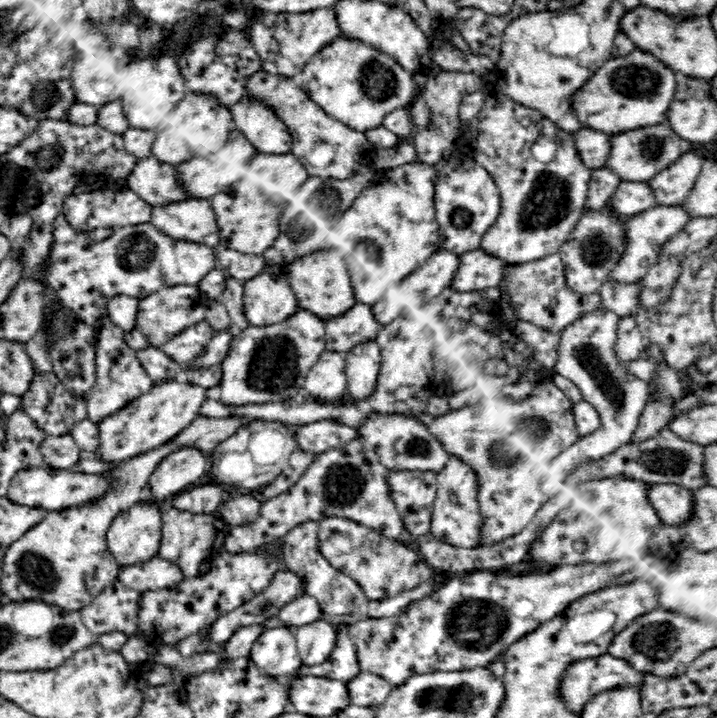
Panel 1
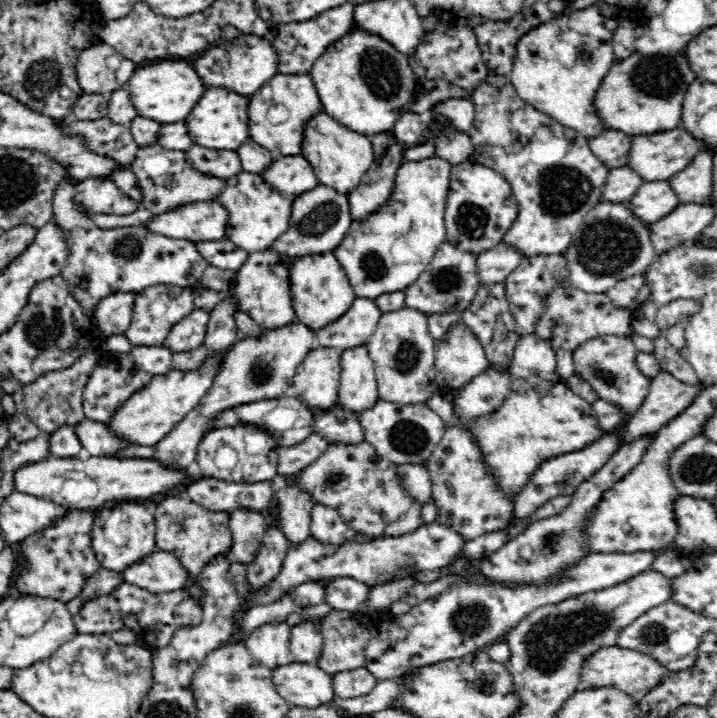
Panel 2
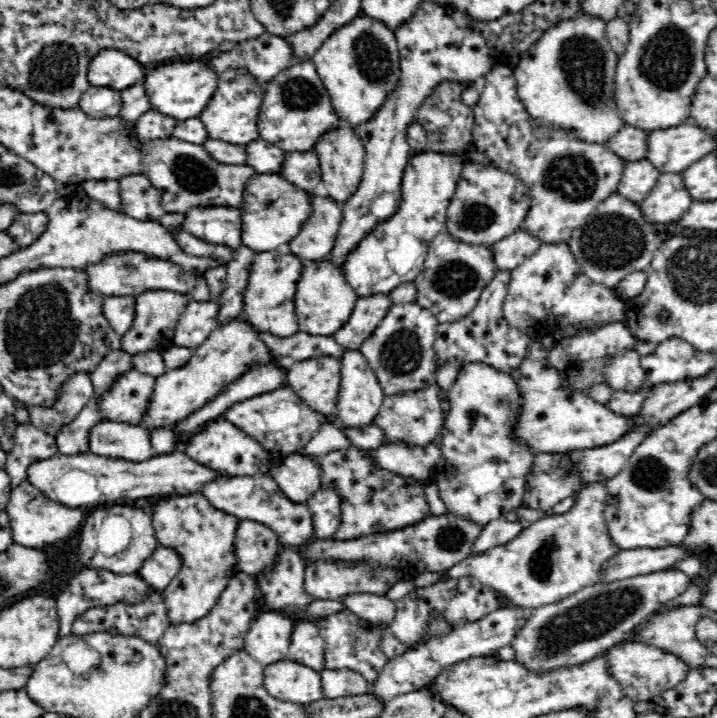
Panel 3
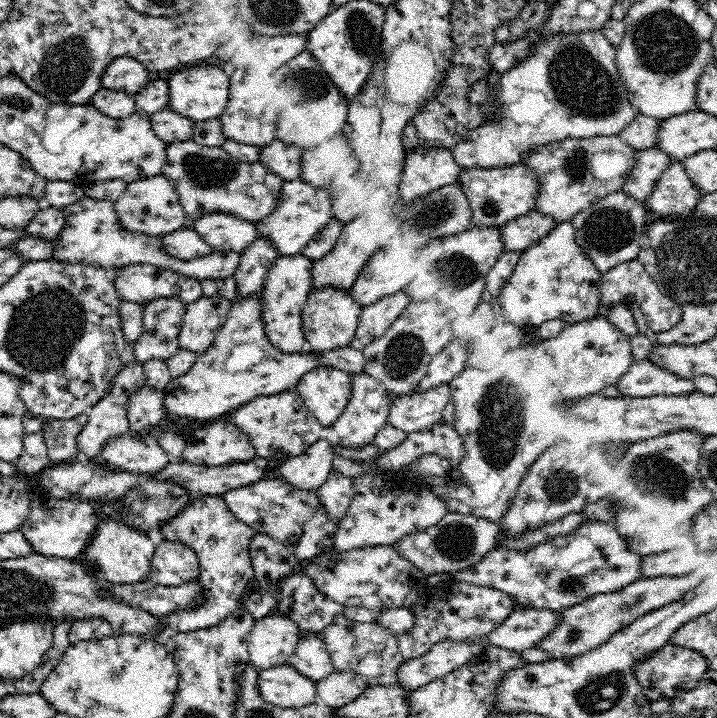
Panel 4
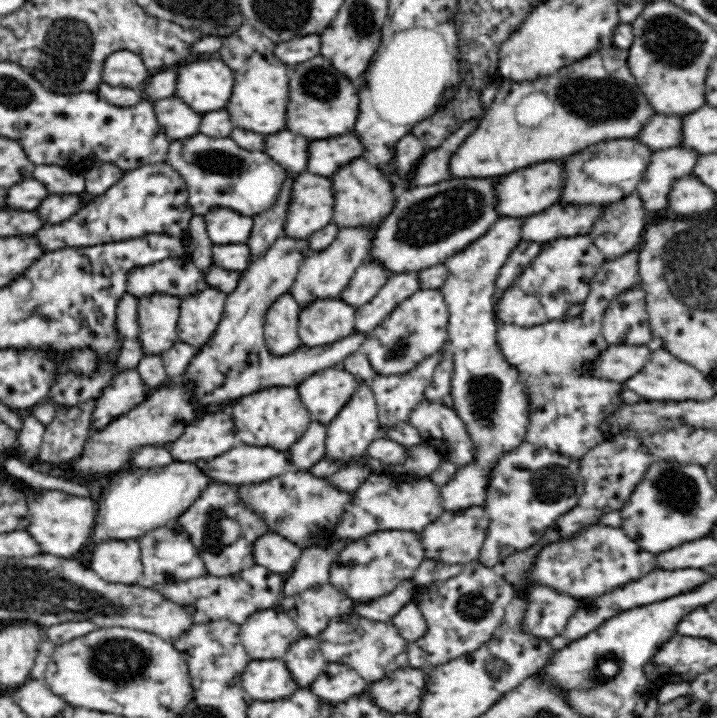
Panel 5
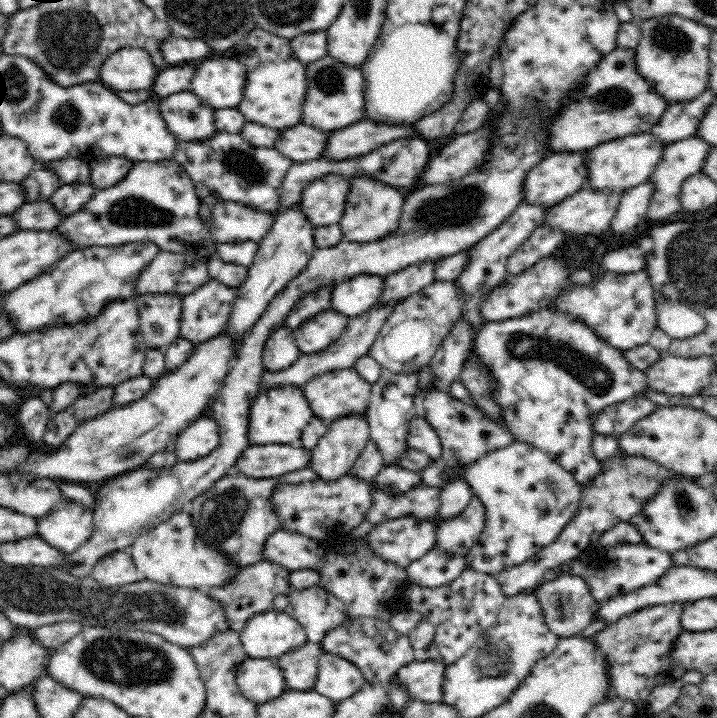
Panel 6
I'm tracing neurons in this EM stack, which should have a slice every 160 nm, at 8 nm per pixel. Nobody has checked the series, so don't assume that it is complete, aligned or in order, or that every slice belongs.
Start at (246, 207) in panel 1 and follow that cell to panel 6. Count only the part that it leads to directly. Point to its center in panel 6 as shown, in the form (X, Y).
(322, 203)

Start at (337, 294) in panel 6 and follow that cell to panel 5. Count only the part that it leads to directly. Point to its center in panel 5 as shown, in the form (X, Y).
(371, 277)

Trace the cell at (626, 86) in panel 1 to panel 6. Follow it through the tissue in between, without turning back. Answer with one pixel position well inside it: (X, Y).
(672, 53)

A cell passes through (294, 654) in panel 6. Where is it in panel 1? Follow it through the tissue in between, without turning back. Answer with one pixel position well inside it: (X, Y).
(315, 641)

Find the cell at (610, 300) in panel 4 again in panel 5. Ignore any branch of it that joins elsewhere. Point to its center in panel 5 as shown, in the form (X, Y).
(568, 409)

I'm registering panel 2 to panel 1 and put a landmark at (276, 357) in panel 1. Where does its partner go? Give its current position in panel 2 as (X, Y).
(270, 352)

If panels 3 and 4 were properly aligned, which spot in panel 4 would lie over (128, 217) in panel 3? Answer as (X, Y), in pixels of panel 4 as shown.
(133, 223)

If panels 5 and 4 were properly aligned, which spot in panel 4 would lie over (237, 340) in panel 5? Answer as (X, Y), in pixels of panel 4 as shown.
(242, 346)

